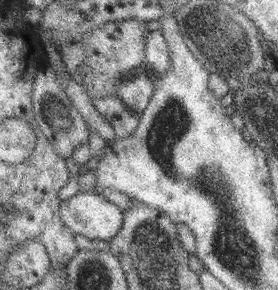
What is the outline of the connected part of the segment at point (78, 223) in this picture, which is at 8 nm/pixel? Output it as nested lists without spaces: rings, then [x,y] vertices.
[[[80,191],[60,204],[60,218],[74,235],[109,242],[121,229],[123,210],[95,192]]]

